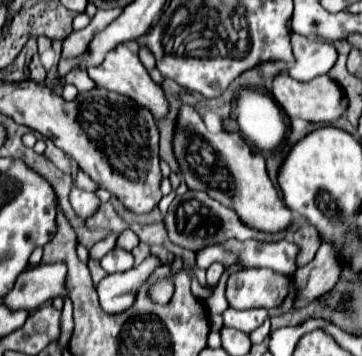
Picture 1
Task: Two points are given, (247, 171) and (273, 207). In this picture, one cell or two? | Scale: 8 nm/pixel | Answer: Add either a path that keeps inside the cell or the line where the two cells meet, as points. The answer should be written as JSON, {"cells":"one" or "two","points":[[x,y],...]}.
{"cells":"one","points":[[262,187]]}

